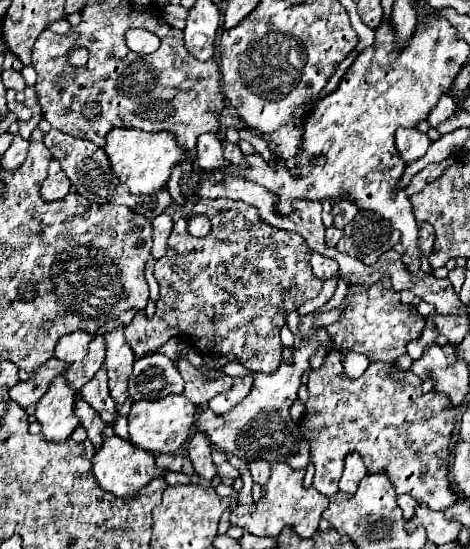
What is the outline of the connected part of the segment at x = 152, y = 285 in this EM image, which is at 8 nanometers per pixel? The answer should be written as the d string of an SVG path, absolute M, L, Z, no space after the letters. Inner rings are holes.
M150 259L146 263L145 278L146 278L148 286L149 286L150 299L152 299L153 301L156 302L158 300L158 296L159 296L159 285L153 275L154 264L155 264L154 259Z

